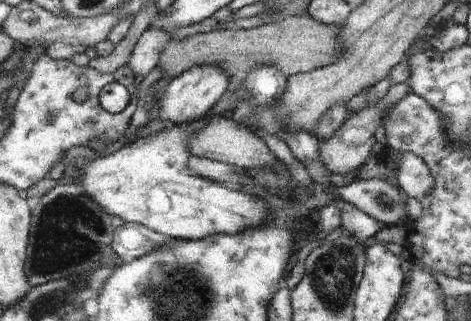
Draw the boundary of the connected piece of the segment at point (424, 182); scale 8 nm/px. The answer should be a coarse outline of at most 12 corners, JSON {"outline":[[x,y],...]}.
{"outline":[[410,151],[396,154],[396,184],[408,197],[430,196],[435,180]]}

